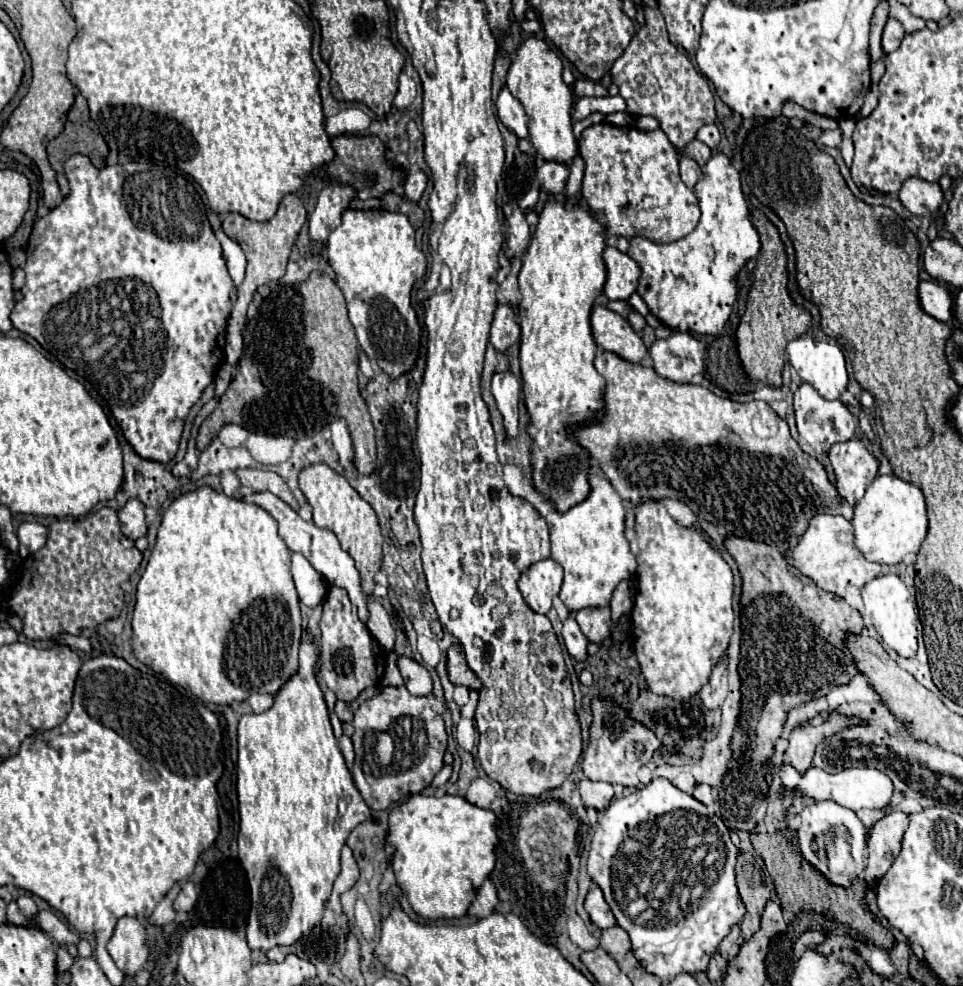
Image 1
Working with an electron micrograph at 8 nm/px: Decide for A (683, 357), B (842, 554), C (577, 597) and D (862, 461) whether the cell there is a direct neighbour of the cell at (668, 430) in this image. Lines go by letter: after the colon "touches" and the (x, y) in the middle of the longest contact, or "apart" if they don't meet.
A: touches (665, 378)
B: touches (811, 518)
C: touches (614, 488)
D: touches (837, 489)

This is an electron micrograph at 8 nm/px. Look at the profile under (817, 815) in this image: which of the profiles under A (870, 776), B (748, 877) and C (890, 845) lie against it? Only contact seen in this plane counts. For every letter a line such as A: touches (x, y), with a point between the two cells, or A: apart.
A: touches (836, 802)
B: apart
C: touches (866, 853)

